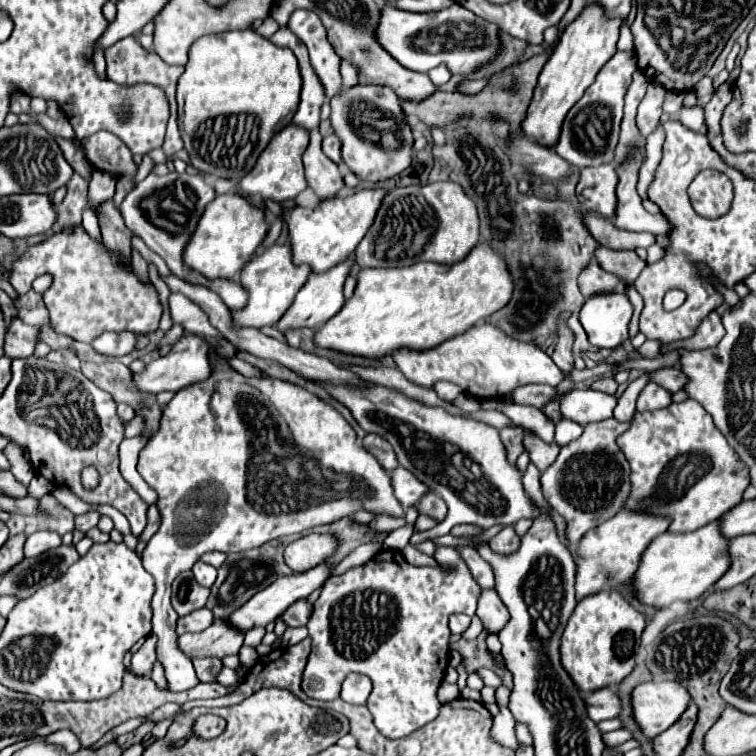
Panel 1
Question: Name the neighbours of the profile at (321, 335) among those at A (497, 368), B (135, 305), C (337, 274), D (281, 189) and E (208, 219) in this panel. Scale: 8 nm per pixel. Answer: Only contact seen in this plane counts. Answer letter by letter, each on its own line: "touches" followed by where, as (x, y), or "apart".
A: touches (438, 344)
B: apart
C: touches (332, 316)
D: apart
E: apart

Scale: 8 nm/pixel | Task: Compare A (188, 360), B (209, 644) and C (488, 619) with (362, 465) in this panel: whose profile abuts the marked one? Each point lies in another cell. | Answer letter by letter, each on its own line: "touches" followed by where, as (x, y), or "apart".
A: touches (196, 381)
B: touches (180, 650)
C: apart

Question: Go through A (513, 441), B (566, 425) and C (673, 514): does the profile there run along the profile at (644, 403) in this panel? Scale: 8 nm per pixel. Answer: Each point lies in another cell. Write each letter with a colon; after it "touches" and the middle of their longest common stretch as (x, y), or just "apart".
A: apart
B: apart
C: touches (653, 410)

